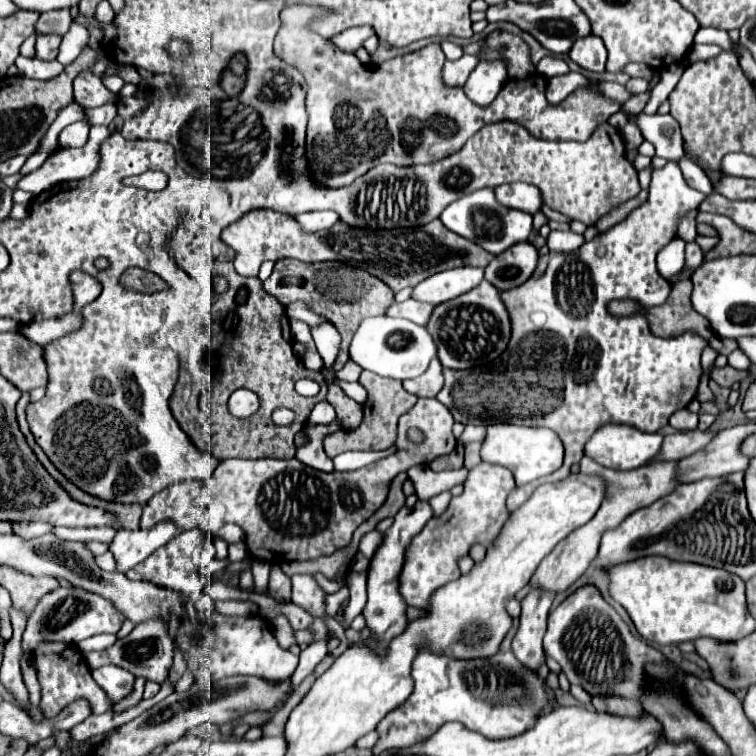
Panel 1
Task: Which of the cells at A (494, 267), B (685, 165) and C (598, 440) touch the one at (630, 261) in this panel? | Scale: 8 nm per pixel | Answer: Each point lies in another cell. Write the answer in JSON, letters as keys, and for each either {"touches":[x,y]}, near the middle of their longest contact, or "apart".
{"A":{"touches":[525,280]},"B":{"touches":[687,182]},"C":{"touches":[616,422]}}

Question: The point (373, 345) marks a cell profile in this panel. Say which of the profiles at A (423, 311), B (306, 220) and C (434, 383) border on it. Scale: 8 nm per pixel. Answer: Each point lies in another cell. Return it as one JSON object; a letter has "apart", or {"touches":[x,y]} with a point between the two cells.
{"A":{"touches":[404,318]},"B":"apart","C":{"touches":[422,373]}}

